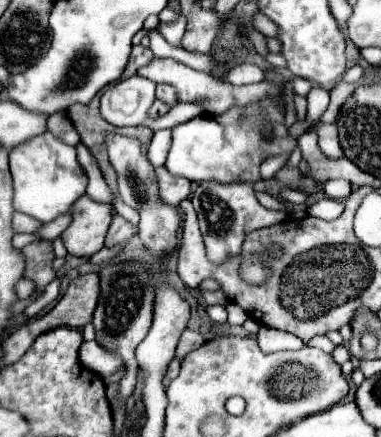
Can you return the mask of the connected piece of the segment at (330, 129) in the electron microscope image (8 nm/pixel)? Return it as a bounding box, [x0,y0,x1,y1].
[312,122,342,158]

